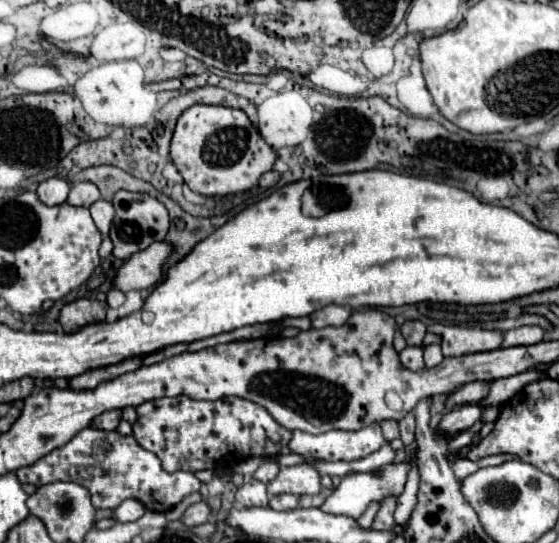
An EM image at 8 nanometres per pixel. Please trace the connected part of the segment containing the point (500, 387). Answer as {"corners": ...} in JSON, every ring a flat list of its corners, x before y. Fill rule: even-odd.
{"corners":[[527,370,527,372,517,374,517,376,495,380,493,388,489,390,491,394,485,396,485,400,481,400,479,404,483,404,483,406,503,406,513,394,517,394,523,386,527,386,529,382,535,382,537,378,539,378,537,370]]}

